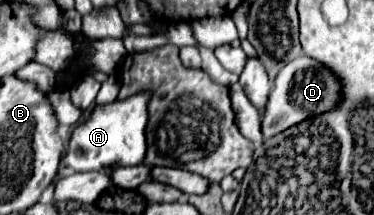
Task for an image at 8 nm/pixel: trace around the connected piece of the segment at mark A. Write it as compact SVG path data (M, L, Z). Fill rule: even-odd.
M142 92L126 100L116 100L106 106L94 106L90 114L76 126L70 138L66 166L74 172L90 172L100 168L142 164L146 154L144 130L148 124L148 110L146 110L148 100L150 100L150 94Z

